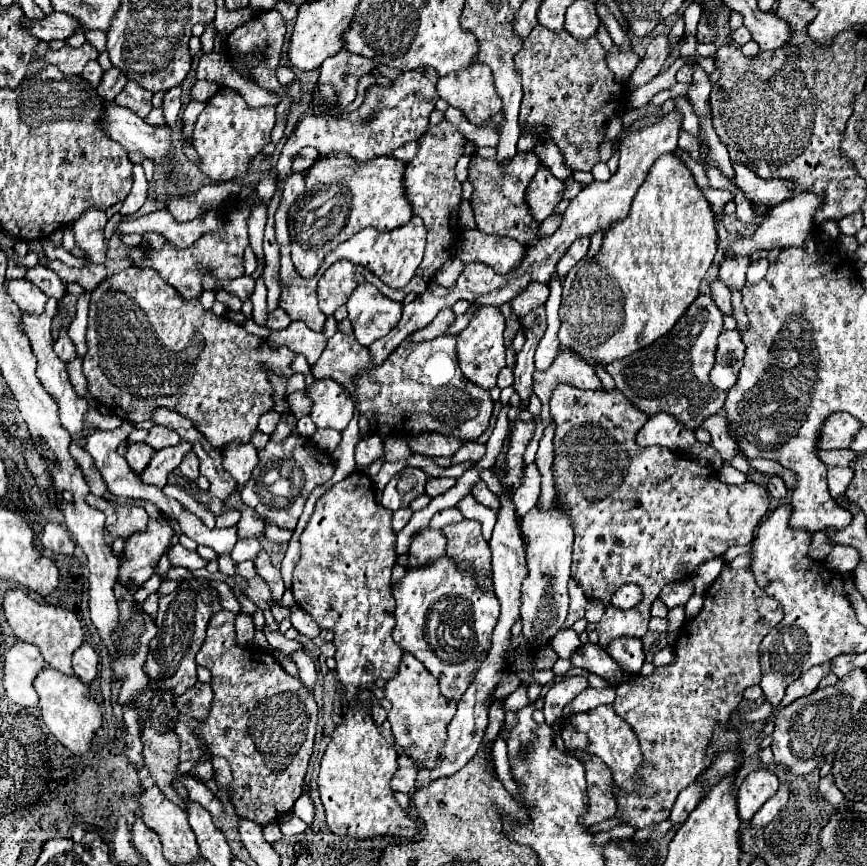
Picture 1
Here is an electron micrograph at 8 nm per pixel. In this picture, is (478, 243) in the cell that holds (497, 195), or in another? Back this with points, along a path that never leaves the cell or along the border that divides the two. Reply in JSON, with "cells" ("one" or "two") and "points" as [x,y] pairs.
{"cells":"two","points":[[477,227],[484,234],[513,238],[527,247]]}

